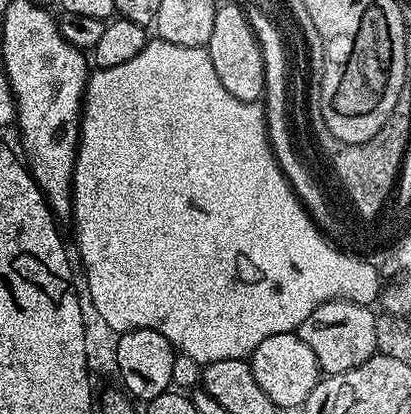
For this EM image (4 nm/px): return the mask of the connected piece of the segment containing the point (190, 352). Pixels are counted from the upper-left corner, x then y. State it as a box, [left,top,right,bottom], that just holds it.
[71,37,380,365]

